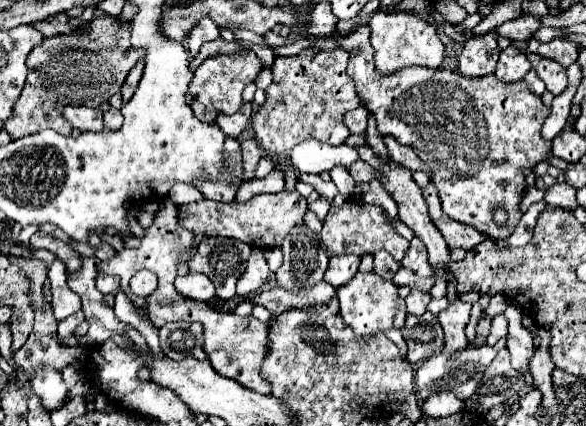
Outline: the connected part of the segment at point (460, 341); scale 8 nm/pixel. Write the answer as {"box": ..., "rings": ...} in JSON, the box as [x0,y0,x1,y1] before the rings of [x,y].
{"box":[437,299,471,355],"rings":[[[461,299],[449,303],[449,307],[437,315],[445,331],[445,347],[443,347],[445,353],[451,355],[467,347],[465,327],[469,323],[469,315],[471,315],[471,303],[463,303]]]}

